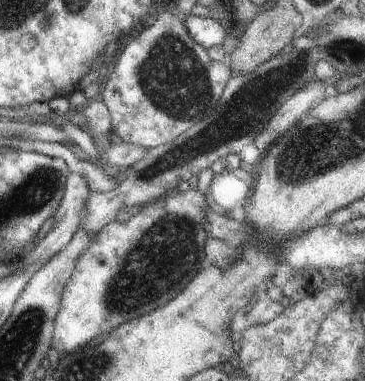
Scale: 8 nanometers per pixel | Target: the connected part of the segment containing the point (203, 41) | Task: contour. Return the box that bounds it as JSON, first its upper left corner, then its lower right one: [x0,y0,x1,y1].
[184,17,226,51]

